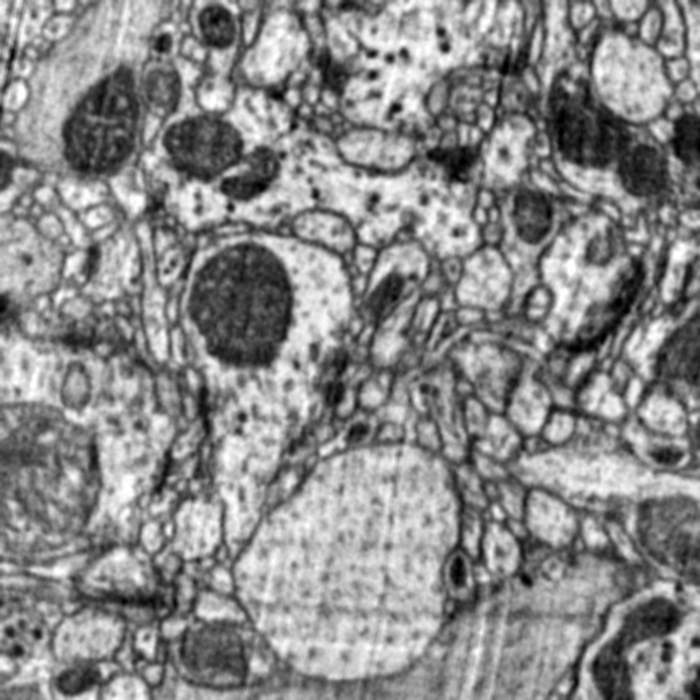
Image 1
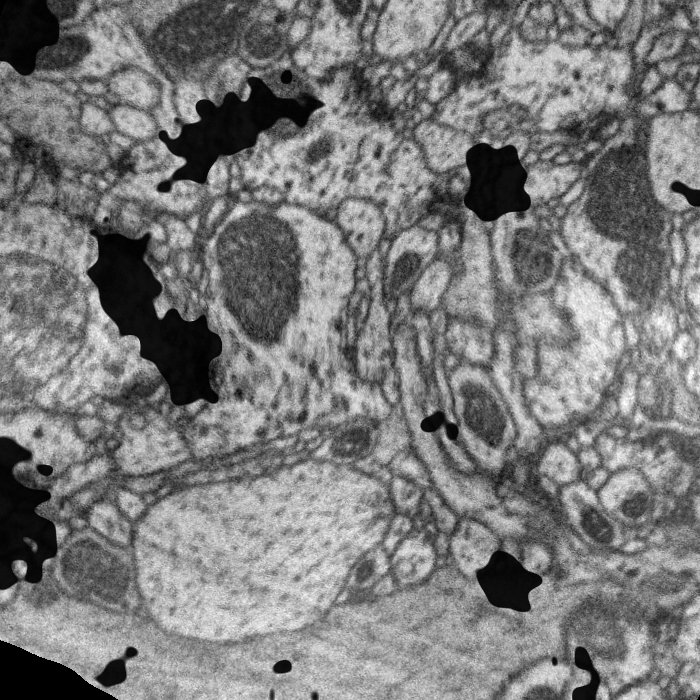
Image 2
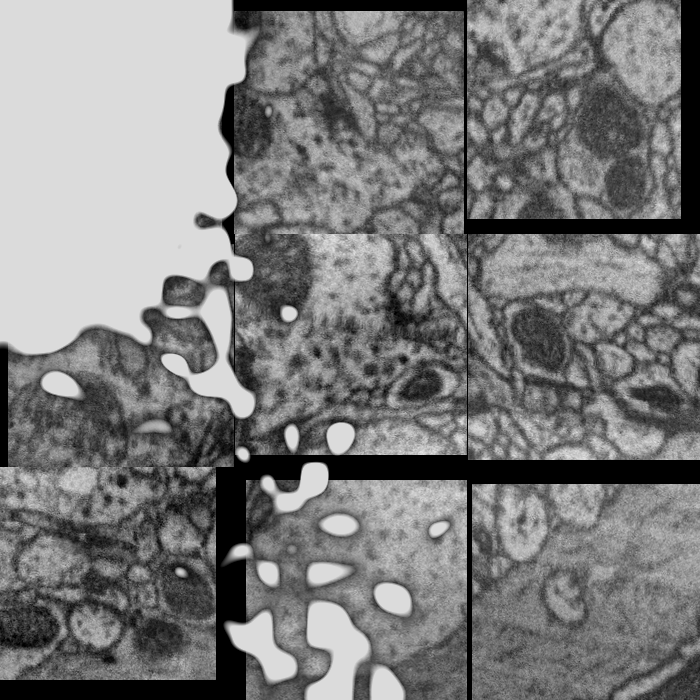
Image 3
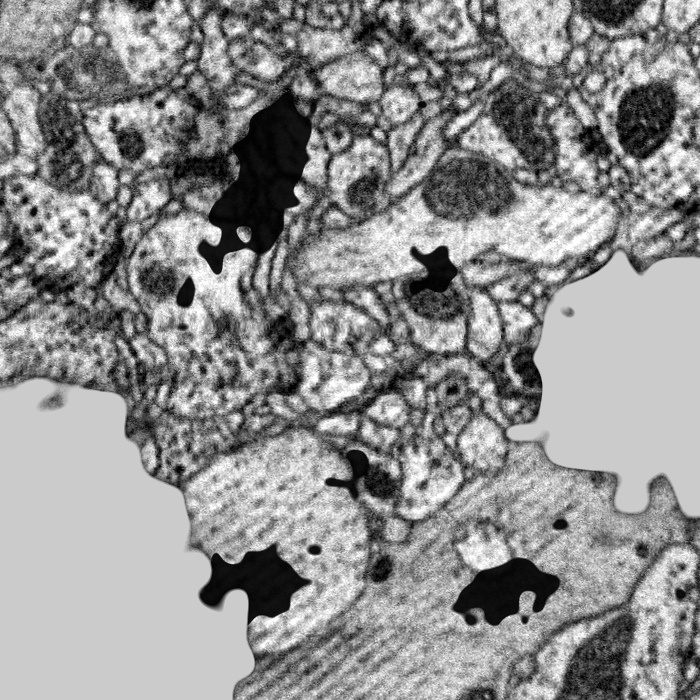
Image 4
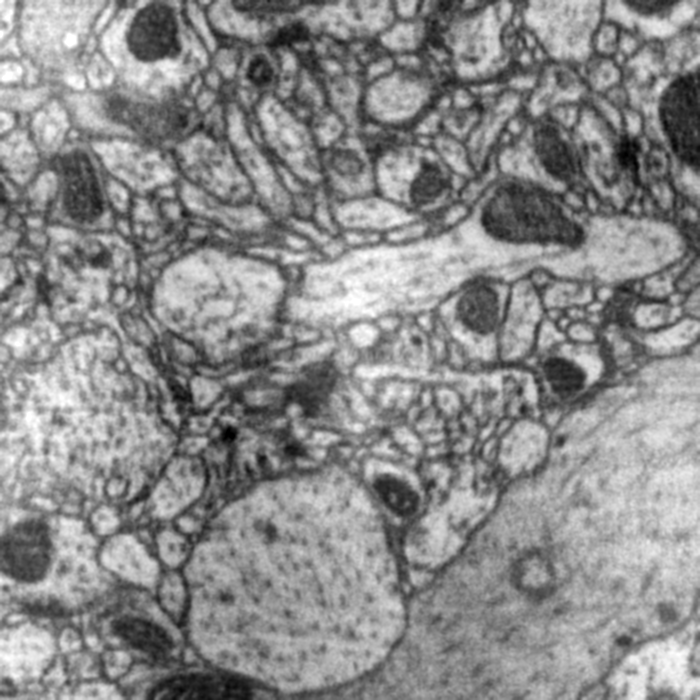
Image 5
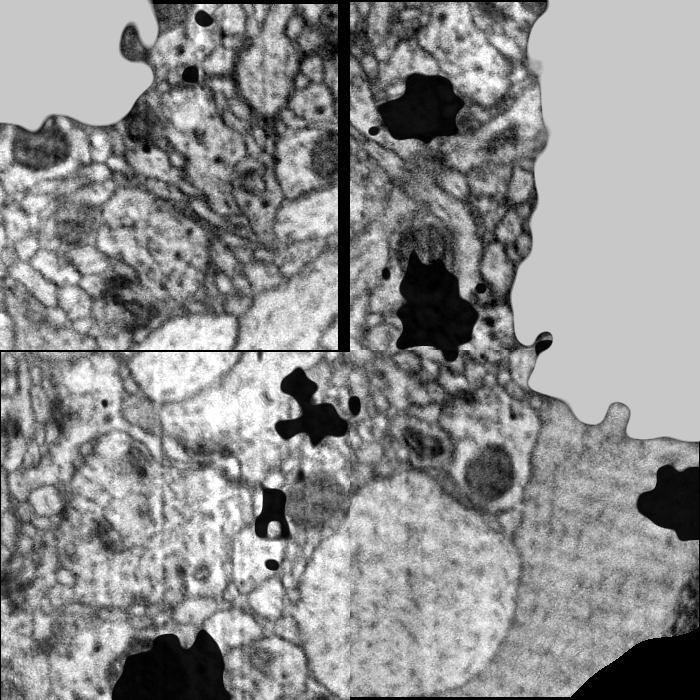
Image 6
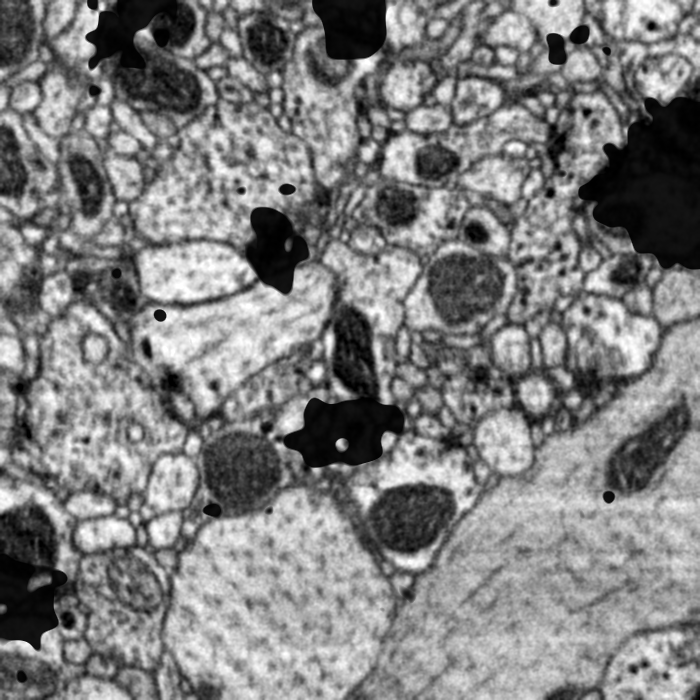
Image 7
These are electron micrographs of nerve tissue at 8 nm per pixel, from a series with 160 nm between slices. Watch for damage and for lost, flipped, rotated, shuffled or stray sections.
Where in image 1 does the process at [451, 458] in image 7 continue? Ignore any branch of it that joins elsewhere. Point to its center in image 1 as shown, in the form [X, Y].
[503, 551]

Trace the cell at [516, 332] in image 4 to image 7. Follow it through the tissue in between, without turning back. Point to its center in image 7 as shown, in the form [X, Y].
[511, 350]

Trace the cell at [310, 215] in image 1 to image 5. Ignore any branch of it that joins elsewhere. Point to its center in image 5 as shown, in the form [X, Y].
[373, 214]

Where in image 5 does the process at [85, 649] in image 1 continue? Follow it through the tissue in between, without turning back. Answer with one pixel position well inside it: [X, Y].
[20, 654]

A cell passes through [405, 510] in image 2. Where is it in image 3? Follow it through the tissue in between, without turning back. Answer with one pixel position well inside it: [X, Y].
[482, 426]

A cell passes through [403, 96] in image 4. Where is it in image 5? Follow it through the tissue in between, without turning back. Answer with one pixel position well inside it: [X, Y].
[454, 151]

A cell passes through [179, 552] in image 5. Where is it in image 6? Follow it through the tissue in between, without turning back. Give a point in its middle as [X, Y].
[270, 601]

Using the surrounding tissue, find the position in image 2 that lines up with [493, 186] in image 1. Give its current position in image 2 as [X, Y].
[505, 220]

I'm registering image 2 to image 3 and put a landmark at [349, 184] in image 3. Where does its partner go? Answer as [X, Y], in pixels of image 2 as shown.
[344, 174]

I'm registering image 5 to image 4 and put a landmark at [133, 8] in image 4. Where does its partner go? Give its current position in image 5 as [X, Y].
[149, 40]

